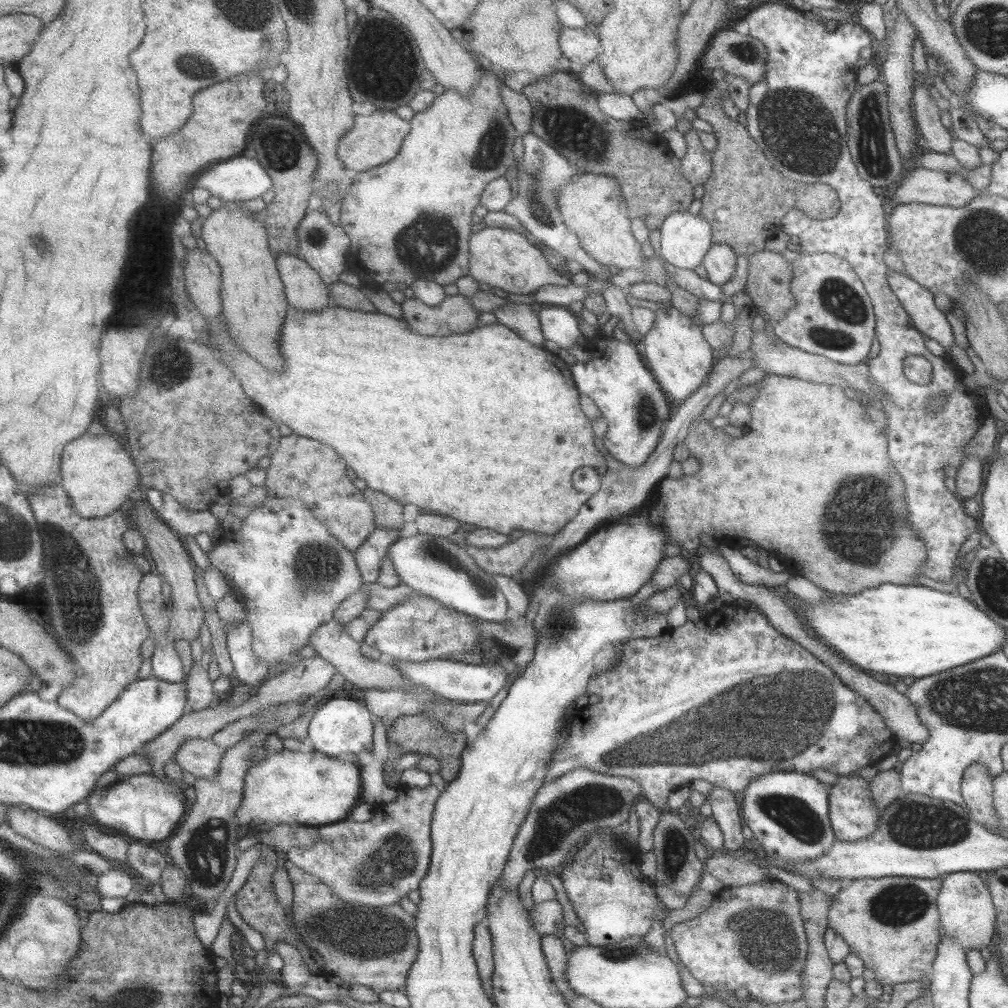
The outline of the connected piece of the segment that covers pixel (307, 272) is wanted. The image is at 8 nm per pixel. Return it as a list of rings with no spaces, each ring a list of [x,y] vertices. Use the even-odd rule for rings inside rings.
[[[277,254],[274,260],[288,306],[300,311],[318,311],[329,304],[322,278],[300,257]]]

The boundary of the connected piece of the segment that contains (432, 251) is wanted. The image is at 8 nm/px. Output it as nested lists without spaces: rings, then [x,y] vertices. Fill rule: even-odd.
[[[482,69],[475,84],[470,88],[468,97],[460,95],[459,92],[453,89],[447,89],[442,92],[439,96],[434,97],[433,102],[425,110],[416,112],[409,120],[409,132],[403,138],[399,152],[387,164],[380,164],[377,168],[373,167],[367,172],[359,172],[355,178],[352,176],[352,183],[349,184],[349,188],[340,198],[340,225],[345,235],[349,237],[349,241],[351,241],[347,255],[347,269],[355,274],[364,286],[370,287],[374,283],[383,285],[384,282],[393,281],[404,283],[409,287],[419,277],[436,281],[443,286],[446,282],[455,284],[457,278],[468,275],[468,241],[472,234],[470,220],[473,208],[479,204],[480,194],[483,192],[485,185],[495,180],[495,178],[503,176],[505,170],[515,164],[511,146],[513,146],[513,140],[515,140],[517,132],[511,124],[507,109],[504,107],[500,95],[500,84],[502,84],[502,81],[496,75],[491,71]]]

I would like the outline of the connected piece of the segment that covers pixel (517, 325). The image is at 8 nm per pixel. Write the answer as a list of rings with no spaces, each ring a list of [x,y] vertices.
[[[509,303],[492,310],[497,322],[514,330],[521,338],[531,344],[543,347],[545,342],[539,324],[537,313],[528,304]]]

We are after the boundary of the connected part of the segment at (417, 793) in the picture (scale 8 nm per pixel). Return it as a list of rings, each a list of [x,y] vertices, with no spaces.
[[[399,784],[396,788],[398,796],[394,801],[374,804],[373,806],[373,816],[367,821],[356,822],[350,818],[345,818],[342,821],[337,821],[331,824],[319,825],[316,827],[318,830],[317,841],[315,845],[311,846],[311,849],[297,849],[291,848],[287,851],[286,859],[291,861],[296,867],[299,867],[302,871],[307,872],[308,875],[313,875],[319,877],[329,888],[332,895],[342,901],[347,901],[348,903],[353,903],[354,905],[361,905],[366,907],[380,907],[391,903],[397,903],[399,897],[407,896],[410,890],[415,890],[418,888],[418,882],[422,879],[422,876],[427,872],[428,864],[430,863],[431,854],[431,838],[430,838],[430,822],[432,819],[432,812],[434,809],[435,801],[439,796],[439,791],[433,784],[425,786],[425,788],[409,787],[404,784]]]

